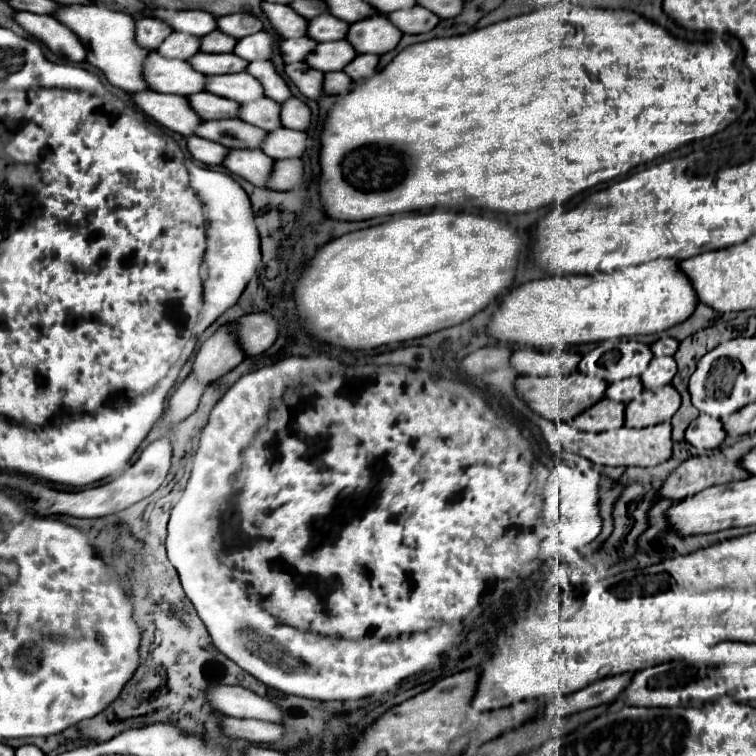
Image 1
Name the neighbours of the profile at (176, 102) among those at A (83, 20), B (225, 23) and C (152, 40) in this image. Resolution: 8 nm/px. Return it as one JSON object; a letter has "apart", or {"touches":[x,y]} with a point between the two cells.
{"A":{"touches":[141,91]},"B":"apart","C":"apart"}

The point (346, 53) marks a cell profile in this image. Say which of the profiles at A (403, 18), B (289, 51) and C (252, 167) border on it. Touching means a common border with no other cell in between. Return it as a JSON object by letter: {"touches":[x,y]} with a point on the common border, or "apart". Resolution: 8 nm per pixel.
{"A":"apart","B":{"touches":[310,51]},"C":"apart"}

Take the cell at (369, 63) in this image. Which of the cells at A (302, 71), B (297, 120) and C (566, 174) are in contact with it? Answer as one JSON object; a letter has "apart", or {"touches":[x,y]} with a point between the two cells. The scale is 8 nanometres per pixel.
{"A":"apart","B":"apart","C":{"touches":[367,78]}}

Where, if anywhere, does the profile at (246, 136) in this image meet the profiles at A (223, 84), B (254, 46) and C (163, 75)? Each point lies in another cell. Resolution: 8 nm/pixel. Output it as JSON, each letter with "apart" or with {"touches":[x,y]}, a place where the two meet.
{"A":"apart","B":"apart","C":"apart"}

